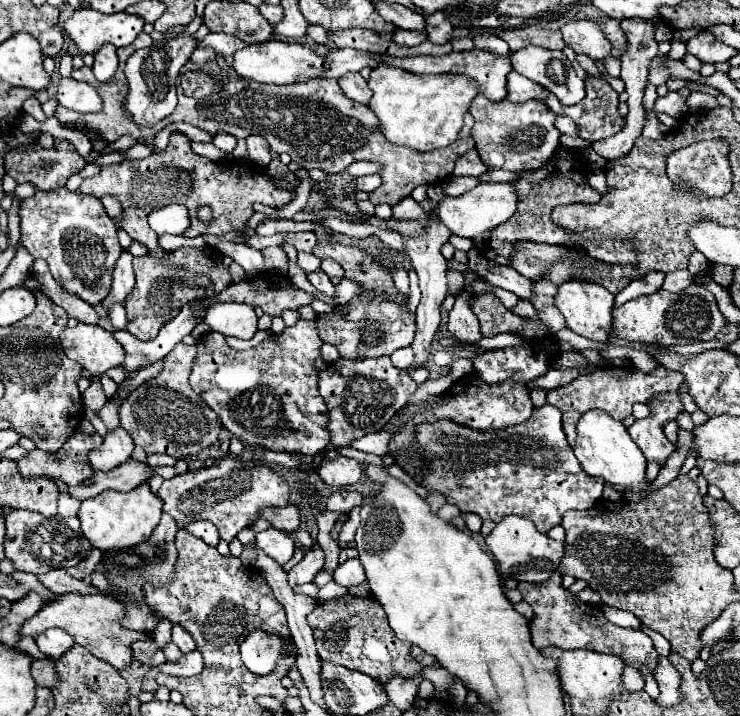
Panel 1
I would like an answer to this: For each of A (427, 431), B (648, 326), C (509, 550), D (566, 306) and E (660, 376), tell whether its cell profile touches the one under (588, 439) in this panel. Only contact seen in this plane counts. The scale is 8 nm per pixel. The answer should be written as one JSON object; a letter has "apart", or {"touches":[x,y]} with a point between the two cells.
{"A":{"touches":[583,468]},"B":"apart","C":"apart","D":"apart","E":{"touches":[587,410]}}

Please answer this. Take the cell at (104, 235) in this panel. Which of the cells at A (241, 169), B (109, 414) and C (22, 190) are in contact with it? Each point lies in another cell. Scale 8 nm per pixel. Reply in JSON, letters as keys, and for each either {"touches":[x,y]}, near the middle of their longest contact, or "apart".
{"A":{"touches":[89,194]},"B":"apart","C":{"touches":[30,195]}}

